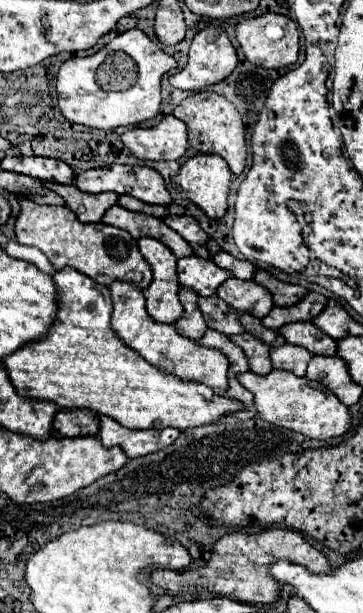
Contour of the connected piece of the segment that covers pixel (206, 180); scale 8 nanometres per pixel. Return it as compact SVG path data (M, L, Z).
M196 154L182 164L178 178L188 200L198 204L208 218L224 216L232 172L222 158L214 154Z

